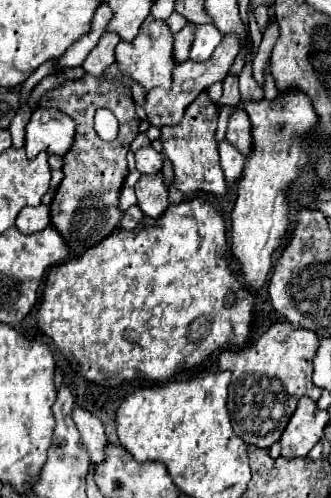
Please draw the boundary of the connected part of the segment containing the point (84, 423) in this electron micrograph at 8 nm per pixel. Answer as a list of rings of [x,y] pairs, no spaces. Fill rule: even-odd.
[[[74,408],[72,410],[72,420],[76,424],[76,428],[80,430],[80,440],[84,450],[90,454],[90,460],[94,464],[104,460],[104,446],[108,442],[106,434],[104,434],[104,426],[100,422],[98,416],[94,416],[92,412],[84,410],[84,408]]]

